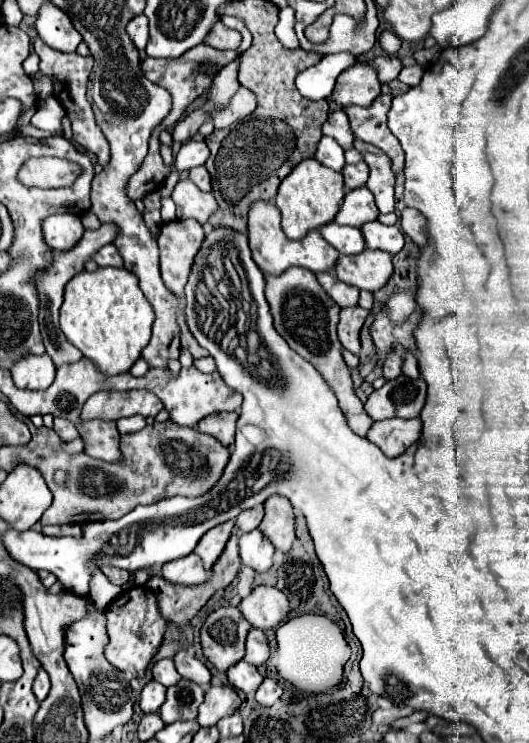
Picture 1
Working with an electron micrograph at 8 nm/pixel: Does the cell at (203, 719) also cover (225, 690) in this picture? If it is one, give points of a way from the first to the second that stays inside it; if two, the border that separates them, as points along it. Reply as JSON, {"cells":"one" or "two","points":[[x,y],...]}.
{"cells":"one","points":[[219,707]]}

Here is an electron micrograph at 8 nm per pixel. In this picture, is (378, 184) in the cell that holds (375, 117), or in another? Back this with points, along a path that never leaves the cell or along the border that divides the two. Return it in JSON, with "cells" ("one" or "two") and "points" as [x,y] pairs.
{"cells":"two","points":[[355,137],[384,151],[390,158],[391,168],[396,177]]}

